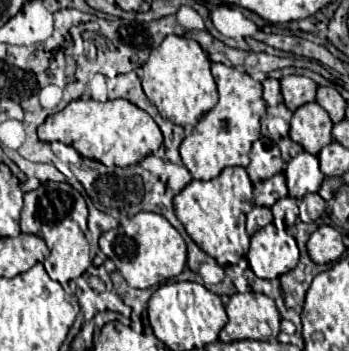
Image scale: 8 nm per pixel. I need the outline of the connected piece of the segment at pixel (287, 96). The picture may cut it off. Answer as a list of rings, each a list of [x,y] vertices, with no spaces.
[[[288,75],[288,77],[280,79],[280,85],[282,85],[284,103],[290,111],[296,111],[298,107],[302,107],[306,103],[312,103],[316,99],[318,85],[310,77]]]

